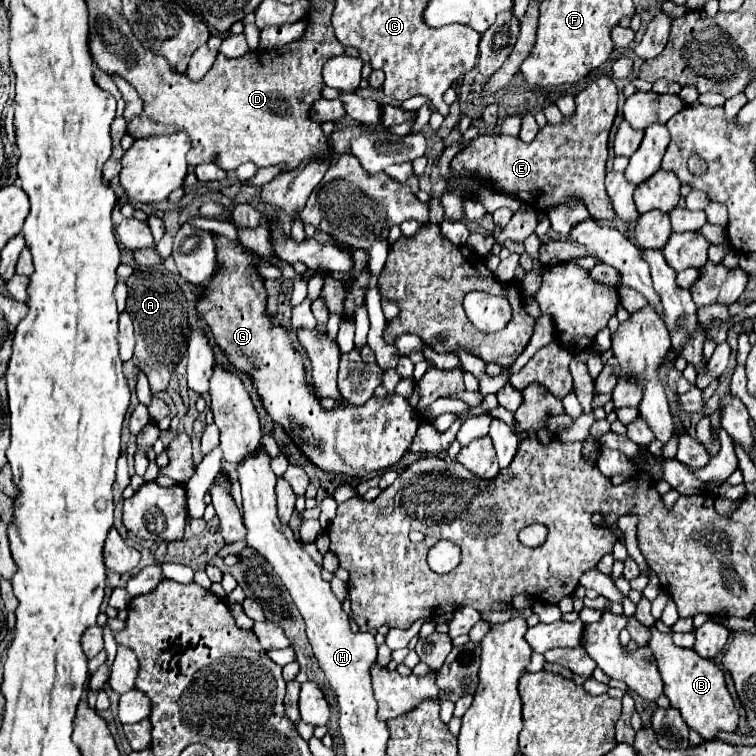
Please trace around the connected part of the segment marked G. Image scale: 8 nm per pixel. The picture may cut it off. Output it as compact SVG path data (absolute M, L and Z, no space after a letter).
M214 233L214 237L216 237L216 251L220 257L220 265L224 265L224 269L220 269L220 273L216 273L216 277L212 277L212 281L206 285L202 297L196 301L196 311L198 311L198 317L204 319L206 325L210 327L214 343L228 355L230 365L236 371L252 377L268 417L286 431L286 435L294 441L294 445L304 453L304 457L312 465L326 471L328 475L362 479L374 471L394 467L400 461L400 457L408 451L418 429L418 417L416 413L412 413L412 407L408 405L408 401L392 393L386 399L372 397L362 407L354 407L346 403L346 405L336 405L332 411L322 409L320 399L308 387L306 367L304 367L300 351L292 345L288 331L280 327L280 323L276 323L266 313L268 293L264 289L264 279L256 267L256 253L244 247L242 243L232 243L230 239L218 233Z

